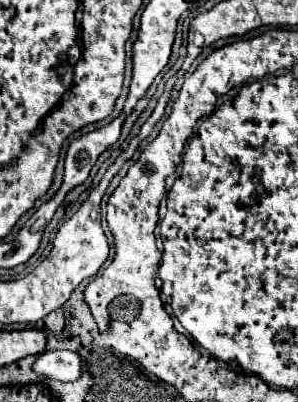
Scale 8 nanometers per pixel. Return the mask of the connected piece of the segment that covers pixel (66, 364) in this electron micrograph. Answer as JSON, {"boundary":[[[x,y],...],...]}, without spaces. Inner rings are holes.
{"boundary":[[[70,350],[44,352],[32,364],[32,370],[40,378],[52,378],[60,382],[74,382],[80,378],[80,356]]]}

